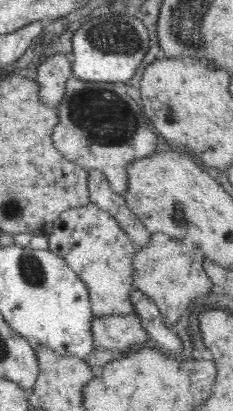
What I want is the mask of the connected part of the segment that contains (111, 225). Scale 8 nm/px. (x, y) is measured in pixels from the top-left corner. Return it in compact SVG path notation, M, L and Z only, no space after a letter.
M94 203L71 207L52 223L47 242L48 248L63 258L86 284L95 317L135 313L131 294L137 290L134 286L133 258L138 247L111 214Z

